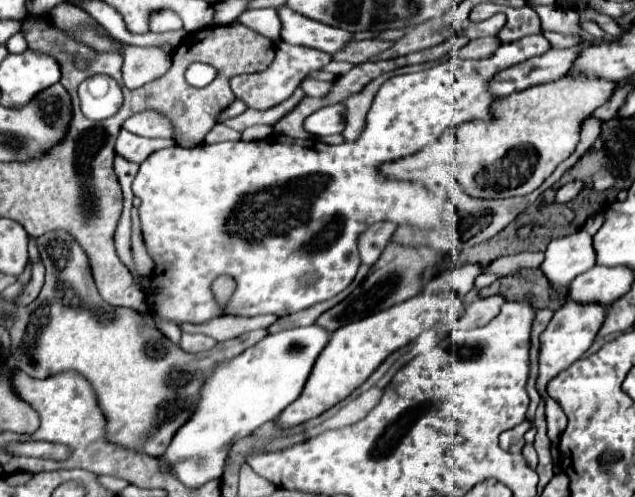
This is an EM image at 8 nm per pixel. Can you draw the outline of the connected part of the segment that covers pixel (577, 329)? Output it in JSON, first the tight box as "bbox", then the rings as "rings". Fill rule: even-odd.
{"bbox":[535,300,605,444],"rings":[[[567,300],[559,310],[555,310],[551,322],[547,324],[547,328],[539,336],[539,342],[541,342],[541,348],[539,348],[539,376],[537,376],[535,388],[541,394],[541,400],[545,402],[547,422],[555,424],[555,432],[549,432],[549,438],[551,438],[553,444],[559,442],[559,436],[563,434],[563,430],[567,426],[567,416],[563,414],[561,406],[551,396],[547,396],[547,384],[559,372],[569,368],[575,360],[579,360],[587,352],[587,348],[593,344],[593,338],[595,338],[599,326],[603,324],[603,312],[605,312],[603,306],[597,306],[597,304],[577,304],[577,302]]]}

